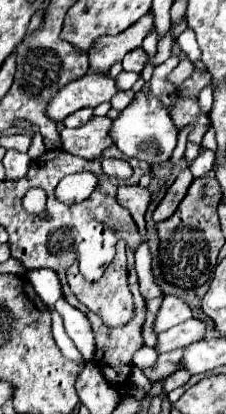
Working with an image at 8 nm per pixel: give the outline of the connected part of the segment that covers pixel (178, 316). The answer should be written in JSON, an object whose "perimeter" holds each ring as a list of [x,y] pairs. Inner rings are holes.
{"perimeter":[[[165,294],[161,310],[155,320],[155,332],[159,334],[163,330],[169,330],[171,326],[177,326],[189,318],[191,318],[191,308],[187,306],[187,302],[181,296]]]}

